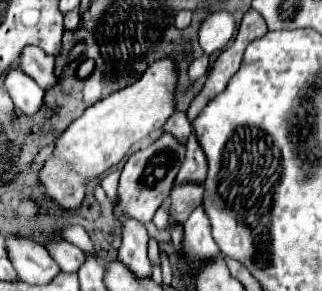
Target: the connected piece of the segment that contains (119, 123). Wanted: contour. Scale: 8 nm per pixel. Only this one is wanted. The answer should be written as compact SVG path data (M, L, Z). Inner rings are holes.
M164 57L152 63L136 83L124 87L122 91L114 91L106 99L90 105L56 139L52 157L44 163L40 173L40 181L46 185L46 193L66 209L78 207L84 199L84 183L88 179L98 177L106 169L118 165L134 145L164 127L166 119L176 111L176 83L176 61L172 57Z

